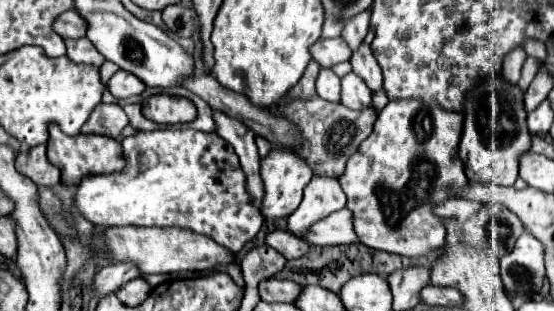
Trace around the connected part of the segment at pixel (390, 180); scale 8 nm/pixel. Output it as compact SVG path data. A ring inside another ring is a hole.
M389 101L389 105L377 115L373 133L367 137L367 141L363 141L363 145L359 147L359 153L355 153L355 157L351 157L351 161L347 161L345 173L343 173L343 177L339 177L339 183L347 195L347 209L351 209L351 213L355 217L355 231L359 233L359 239L363 245L367 245L371 249L403 255L403 257L423 257L423 255L429 255L431 251L437 251L445 245L447 229L443 225L443 217L433 213L433 207L443 201L455 199L457 195L455 195L453 187L465 187L469 183L469 179L465 177L463 161L459 159L461 131L463 131L463 113L445 113L443 109L439 109L439 105L429 105L425 101Z

